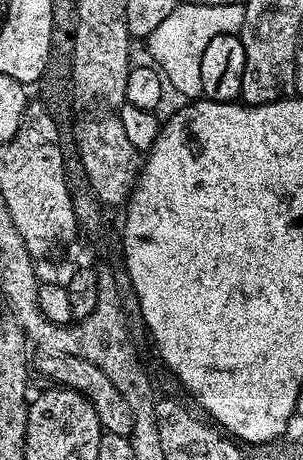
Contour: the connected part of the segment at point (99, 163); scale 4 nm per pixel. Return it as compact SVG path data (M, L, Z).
M117 117L84 120L76 130L76 146L96 197L107 208L121 208L129 200L144 166L143 152L137 151L132 141L128 141L122 122Z

